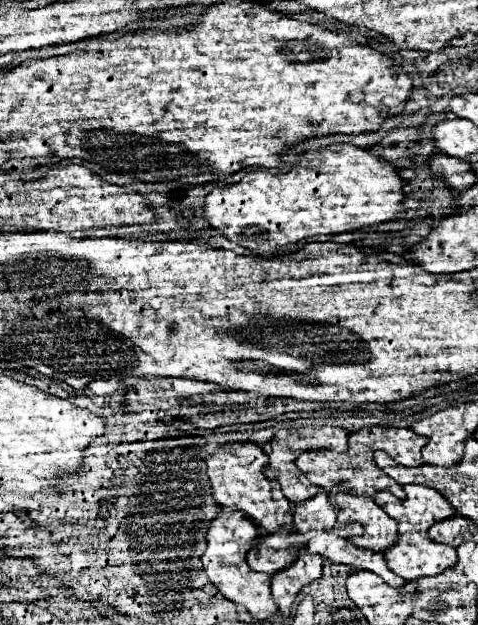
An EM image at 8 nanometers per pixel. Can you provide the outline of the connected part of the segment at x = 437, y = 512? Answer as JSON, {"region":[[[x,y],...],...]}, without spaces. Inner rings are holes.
{"region":[[[405,485],[403,487],[407,493],[405,501],[399,501],[395,495],[383,491],[383,493],[375,493],[375,503],[397,521],[399,525],[399,541],[397,545],[393,545],[391,549],[385,551],[385,559],[387,565],[393,573],[405,577],[407,581],[415,581],[421,577],[433,577],[443,573],[445,569],[451,569],[457,565],[457,553],[455,549],[447,547],[447,545],[435,545],[435,541],[429,539],[427,531],[433,523],[437,521],[445,521],[449,517],[453,517],[457,511],[451,503],[447,503],[447,499],[431,489],[431,487],[419,487],[419,485]]]}

